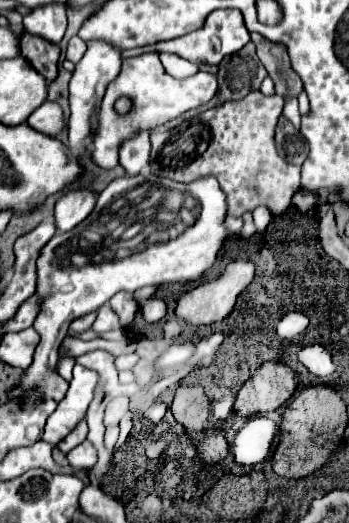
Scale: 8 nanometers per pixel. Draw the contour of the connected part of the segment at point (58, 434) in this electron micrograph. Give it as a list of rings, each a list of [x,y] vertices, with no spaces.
[[[74,365],[74,379],[70,381],[70,389],[66,397],[58,403],[58,409],[48,417],[42,439],[56,445],[82,419],[86,419],[86,411],[94,399],[96,387],[98,387],[98,373],[82,365]]]

